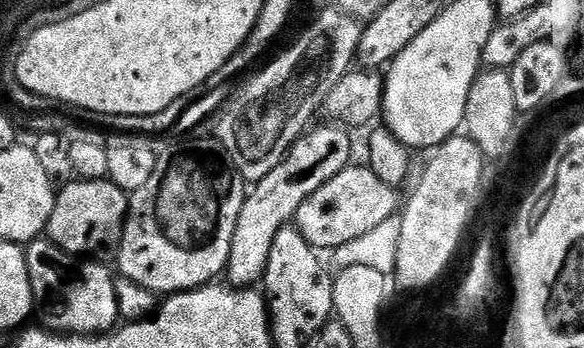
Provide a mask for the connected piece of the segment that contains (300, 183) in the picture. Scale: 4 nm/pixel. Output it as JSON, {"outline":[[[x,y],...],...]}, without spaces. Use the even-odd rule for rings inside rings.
{"outline":[[[324,123],[310,128],[289,150],[288,155],[261,181],[248,190],[243,211],[239,211],[239,223],[235,227],[235,239],[231,239],[231,255],[227,270],[228,284],[234,287],[253,287],[265,276],[265,268],[273,250],[275,239],[284,225],[296,218],[299,207],[323,183],[335,179],[339,171],[349,168],[353,153],[350,130],[340,123]]]}

